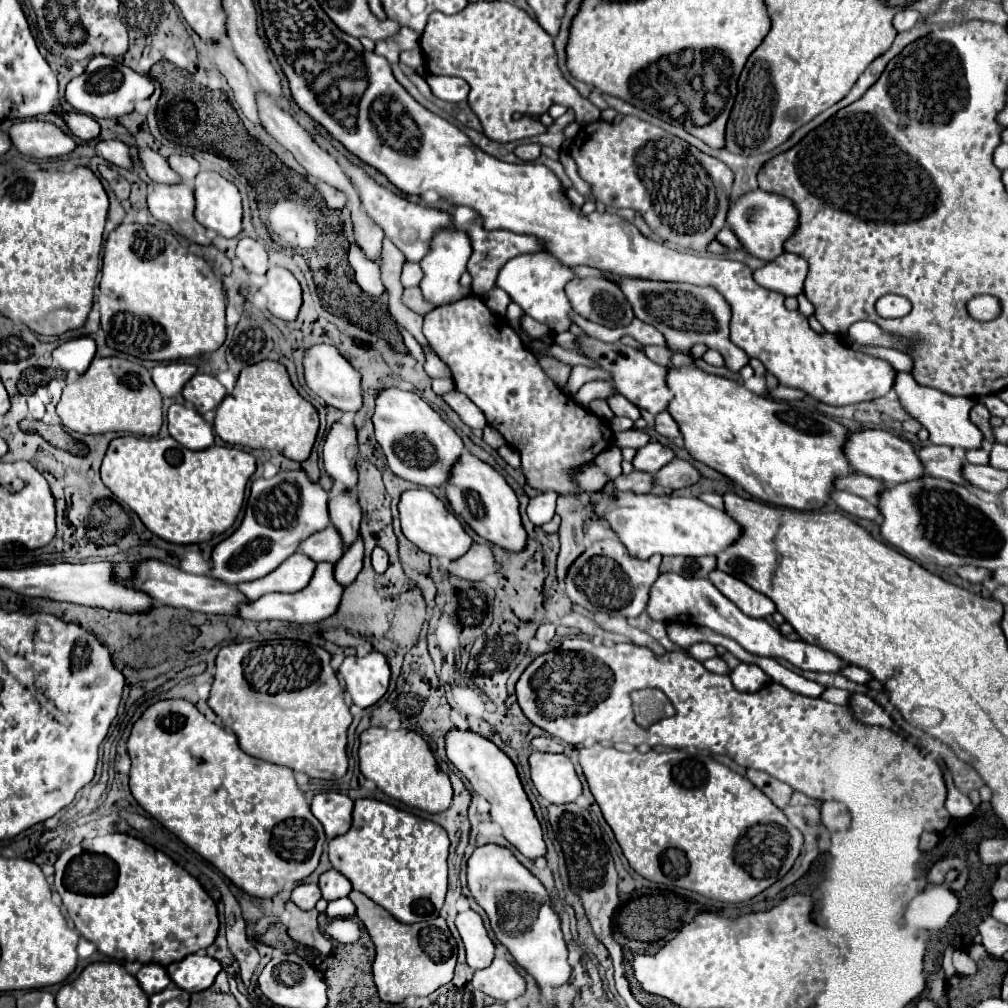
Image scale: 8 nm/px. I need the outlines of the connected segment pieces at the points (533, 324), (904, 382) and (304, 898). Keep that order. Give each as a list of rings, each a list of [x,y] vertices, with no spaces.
[[[522,315],[522,317],[520,317],[520,323],[522,323],[522,327],[524,327],[532,337],[544,337],[546,333],[550,333],[548,327],[544,327],[540,321],[536,321],[536,319],[528,317],[528,315]]]
[[[898,373],[894,381],[894,391],[898,393],[900,405],[918,421],[922,427],[928,429],[930,441],[936,445],[948,445],[948,447],[962,447],[962,449],[978,449],[982,447],[982,433],[980,429],[970,421],[970,409],[976,405],[978,399],[968,397],[952,397],[938,389],[930,389],[924,385],[918,385],[910,373]]]
[[[298,885],[294,891],[292,891],[292,901],[300,907],[300,909],[304,909],[304,911],[308,911],[308,909],[314,909],[314,905],[316,905],[316,901],[322,897],[322,893],[320,893],[320,889],[318,889],[318,885]]]

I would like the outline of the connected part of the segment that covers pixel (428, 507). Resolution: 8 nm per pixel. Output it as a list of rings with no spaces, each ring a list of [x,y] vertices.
[[[406,489],[400,495],[398,511],[400,511],[400,527],[402,527],[404,537],[426,553],[440,555],[446,559],[458,559],[472,545],[470,535],[466,535],[466,531],[462,529],[462,523],[456,519],[456,515],[448,513],[446,505],[428,489]]]

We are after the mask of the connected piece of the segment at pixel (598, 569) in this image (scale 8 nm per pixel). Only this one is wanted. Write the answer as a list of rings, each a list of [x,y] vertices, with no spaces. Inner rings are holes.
[[[614,539],[592,543],[570,567],[564,577],[564,591],[572,603],[588,609],[590,613],[620,613],[624,617],[638,617],[648,603],[648,591],[656,577],[660,577],[660,555],[646,561],[634,559]]]

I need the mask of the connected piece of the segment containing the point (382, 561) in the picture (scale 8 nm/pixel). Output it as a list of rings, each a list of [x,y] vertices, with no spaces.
[[[376,547],[372,551],[372,567],[376,573],[382,573],[384,569],[388,569],[388,553],[382,547]]]

